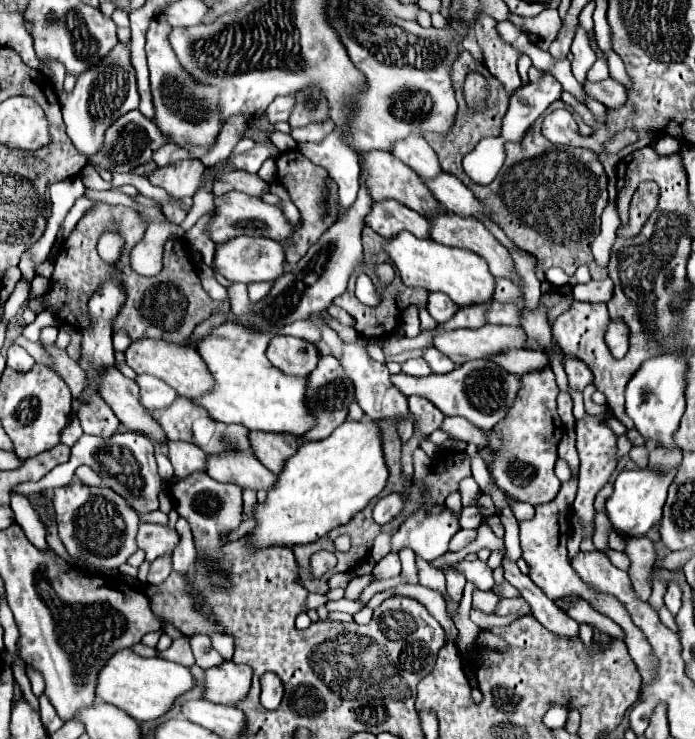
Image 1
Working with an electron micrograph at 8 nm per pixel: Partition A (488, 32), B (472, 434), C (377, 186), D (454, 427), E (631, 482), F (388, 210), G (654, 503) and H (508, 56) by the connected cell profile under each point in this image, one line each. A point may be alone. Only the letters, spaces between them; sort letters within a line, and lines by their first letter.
A H
B D
C
E G
F

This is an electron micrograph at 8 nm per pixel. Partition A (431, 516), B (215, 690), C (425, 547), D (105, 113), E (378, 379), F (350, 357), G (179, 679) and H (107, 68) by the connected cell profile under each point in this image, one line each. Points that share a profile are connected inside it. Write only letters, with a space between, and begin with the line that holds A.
A C
B
D H
E F
G

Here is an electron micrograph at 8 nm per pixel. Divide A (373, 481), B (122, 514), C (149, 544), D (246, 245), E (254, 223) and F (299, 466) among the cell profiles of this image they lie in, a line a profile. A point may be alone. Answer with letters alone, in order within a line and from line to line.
A F
B
C
D
E

